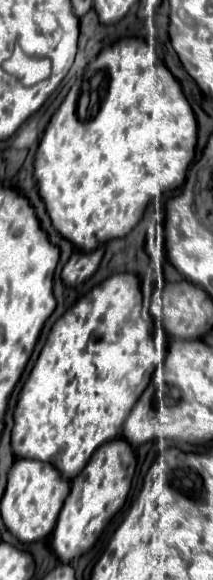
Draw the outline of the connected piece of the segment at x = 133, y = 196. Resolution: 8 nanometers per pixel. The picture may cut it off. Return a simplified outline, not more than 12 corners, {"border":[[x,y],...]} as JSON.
{"border":[[157,47],[103,49],[35,179],[81,253],[183,185],[197,121]]}

